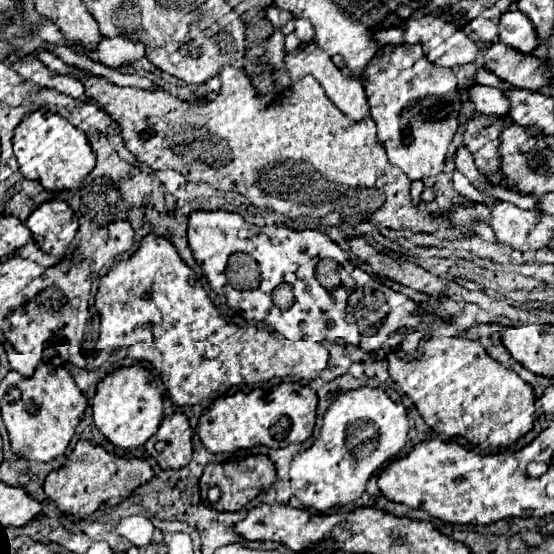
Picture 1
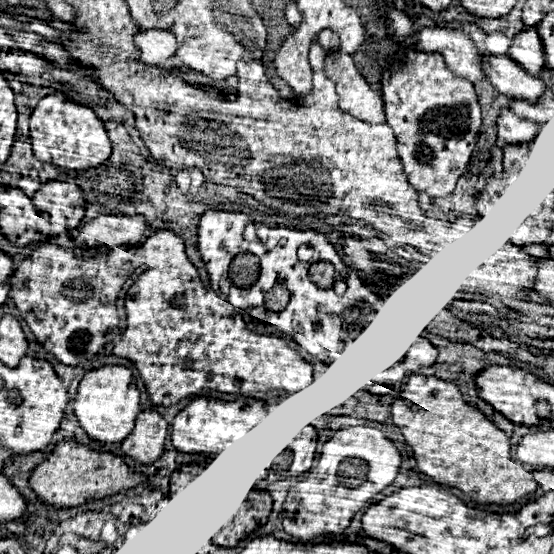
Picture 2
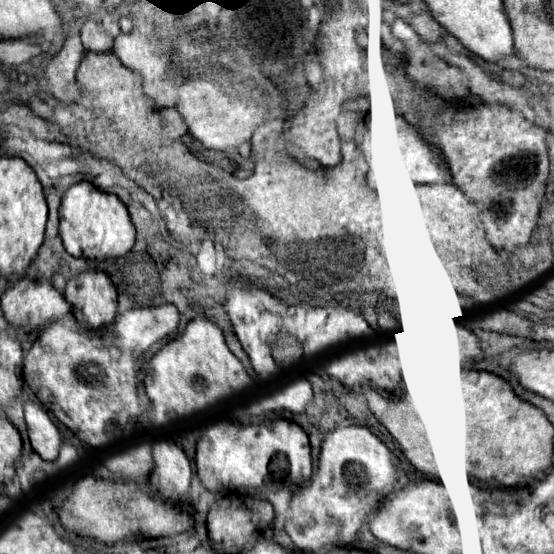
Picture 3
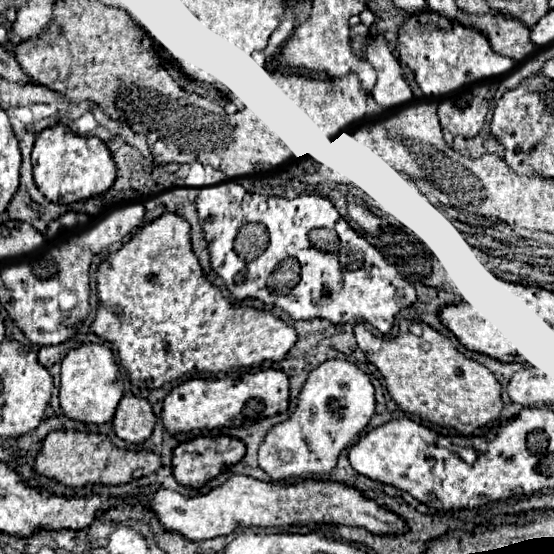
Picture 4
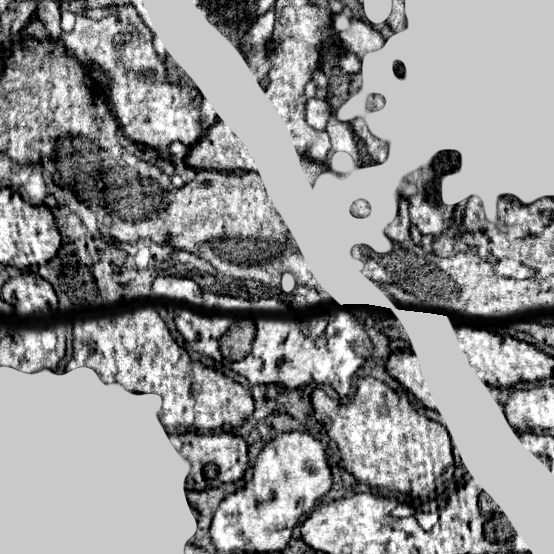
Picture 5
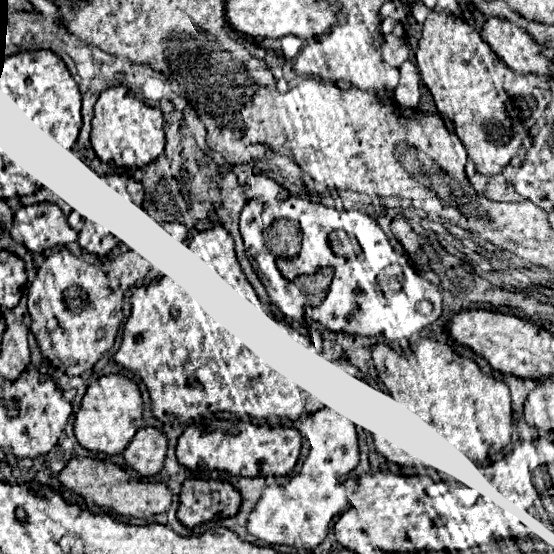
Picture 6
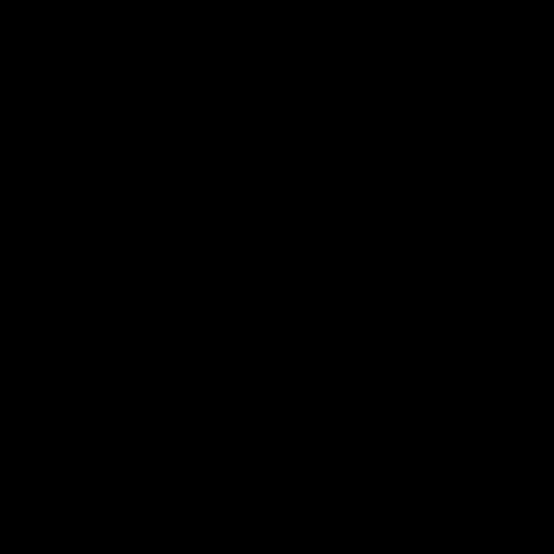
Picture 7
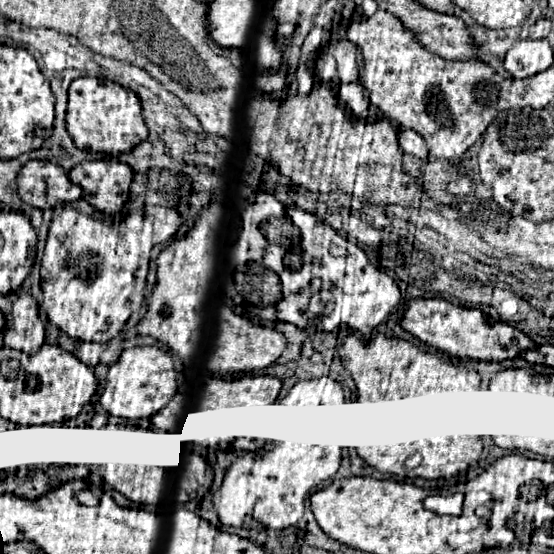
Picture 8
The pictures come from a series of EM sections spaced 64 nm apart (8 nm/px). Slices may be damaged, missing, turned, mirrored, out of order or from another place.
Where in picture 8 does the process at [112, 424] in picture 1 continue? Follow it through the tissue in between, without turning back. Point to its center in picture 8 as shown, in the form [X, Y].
[141, 382]

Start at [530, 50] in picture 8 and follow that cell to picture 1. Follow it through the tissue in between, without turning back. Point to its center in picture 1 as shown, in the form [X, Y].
[515, 30]

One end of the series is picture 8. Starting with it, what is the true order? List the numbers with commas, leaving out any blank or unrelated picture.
8, 6, 5, 4, 3, 2, 1

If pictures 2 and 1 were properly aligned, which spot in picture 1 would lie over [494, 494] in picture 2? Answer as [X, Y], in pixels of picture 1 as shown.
[492, 433]

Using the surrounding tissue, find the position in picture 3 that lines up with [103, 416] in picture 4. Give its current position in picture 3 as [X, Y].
[138, 462]

